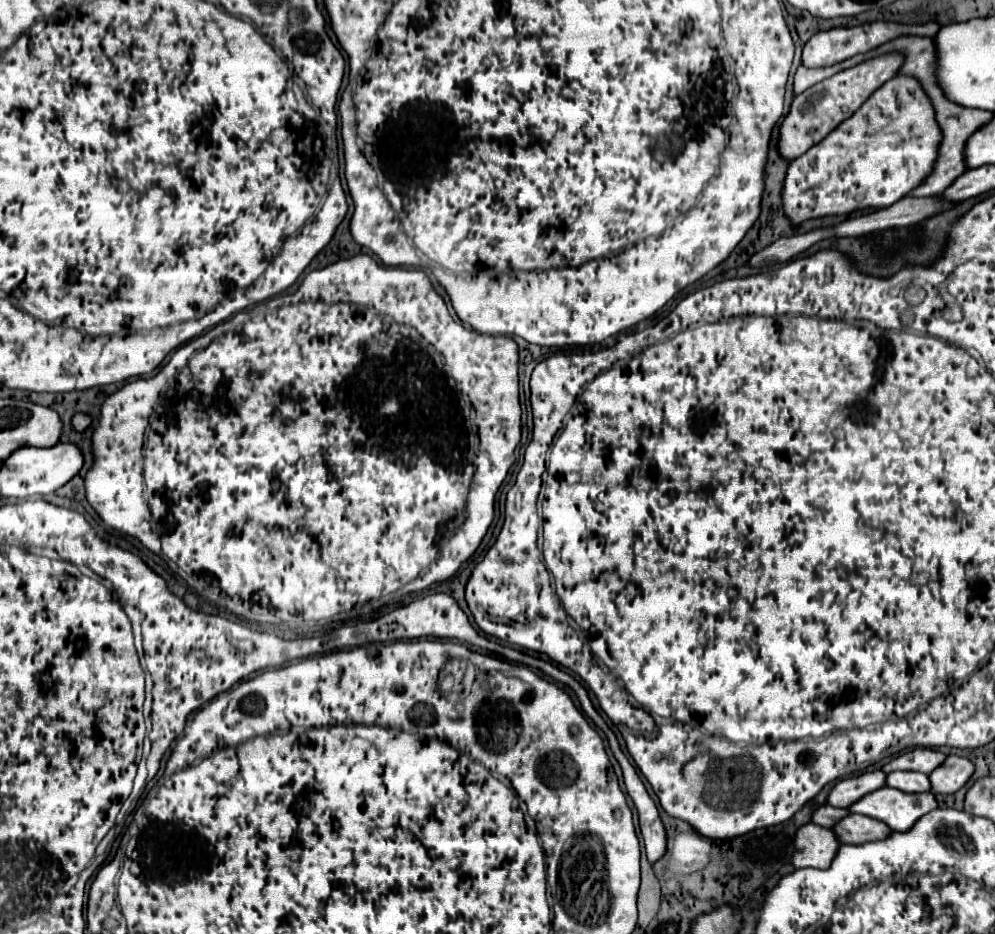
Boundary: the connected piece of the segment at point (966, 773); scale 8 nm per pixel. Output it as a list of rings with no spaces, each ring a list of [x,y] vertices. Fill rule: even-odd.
[[[948,756],[944,766],[936,768],[936,772],[930,774],[932,790],[936,794],[952,794],[958,792],[974,774],[974,764],[968,758],[962,756]]]

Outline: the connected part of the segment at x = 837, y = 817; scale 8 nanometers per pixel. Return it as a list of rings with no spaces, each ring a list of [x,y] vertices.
[[[826,804],[814,812],[812,822],[818,826],[824,826],[824,828],[834,828],[848,814],[850,814],[850,810],[846,810],[846,808],[834,808],[834,806]]]

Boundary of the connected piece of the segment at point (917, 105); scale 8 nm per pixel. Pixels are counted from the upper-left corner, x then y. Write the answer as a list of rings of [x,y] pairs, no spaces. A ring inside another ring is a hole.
[[[894,76],[882,88],[878,88],[868,102],[862,104],[860,112],[854,112],[852,120],[840,124],[836,132],[828,134],[820,144],[812,146],[804,156],[792,160],[784,182],[784,214],[800,224],[810,218],[848,214],[860,208],[886,208],[900,198],[916,190],[932,172],[942,146],[942,128],[936,122],[932,100],[922,90],[914,76]]]

